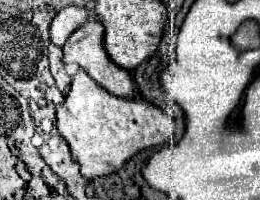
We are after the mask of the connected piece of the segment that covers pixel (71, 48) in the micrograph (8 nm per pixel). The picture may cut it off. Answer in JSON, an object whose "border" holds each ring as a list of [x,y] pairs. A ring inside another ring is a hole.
{"border":[[[90,18],[88,24],[76,28],[76,30],[70,34],[70,38],[68,38],[68,42],[64,44],[64,48],[62,48],[62,52],[64,52],[64,62],[66,62],[66,64],[78,64],[78,66],[80,66],[82,70],[86,70],[104,90],[108,90],[108,92],[112,92],[112,94],[116,94],[116,96],[122,96],[122,98],[132,98],[132,96],[134,96],[132,78],[130,78],[130,74],[128,74],[124,68],[116,66],[116,64],[110,60],[108,52],[104,50],[102,32],[104,32],[104,28],[102,28],[102,22],[100,22],[98,18]]]}

